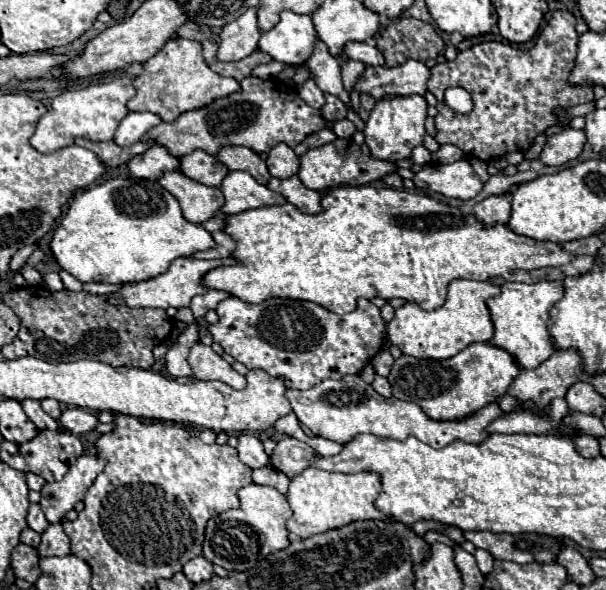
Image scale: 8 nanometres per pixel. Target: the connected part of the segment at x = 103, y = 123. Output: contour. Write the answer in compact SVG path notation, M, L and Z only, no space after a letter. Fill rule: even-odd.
M122 77L110 83L96 83L84 89L70 89L56 95L46 107L48 111L40 117L34 135L30 137L30 145L40 153L52 153L56 149L68 147L76 137L84 137L90 141L110 141L116 125L128 115L126 103L134 97L132 79Z

